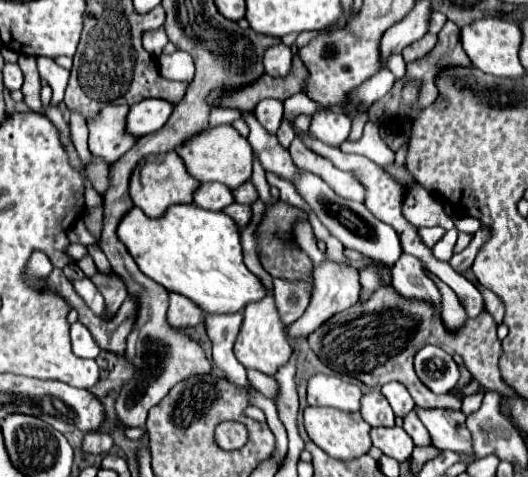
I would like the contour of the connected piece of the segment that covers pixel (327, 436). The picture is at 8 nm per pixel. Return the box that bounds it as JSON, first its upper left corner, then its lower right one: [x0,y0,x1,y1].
[304,407,370,459]

